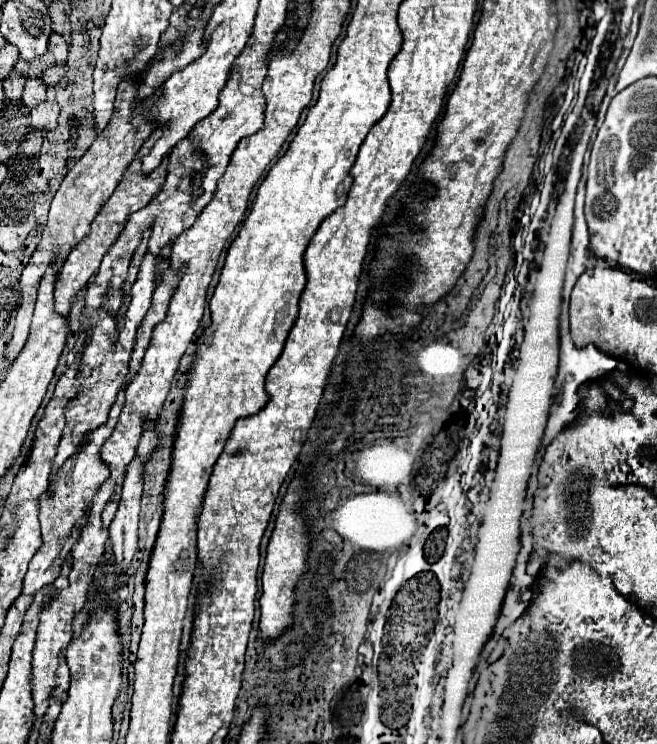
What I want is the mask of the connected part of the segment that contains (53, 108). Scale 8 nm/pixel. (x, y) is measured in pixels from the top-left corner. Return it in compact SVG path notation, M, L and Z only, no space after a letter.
M43 101L31 111L31 125L51 131L57 127L57 115L59 115L57 101Z

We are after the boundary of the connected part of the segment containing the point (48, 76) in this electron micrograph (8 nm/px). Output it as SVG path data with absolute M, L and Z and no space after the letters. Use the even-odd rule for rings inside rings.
M55 65L55 67L49 67L49 69L45 69L45 73L43 73L43 81L47 83L47 85L55 85L61 77L65 77L65 73L67 73L67 65Z

